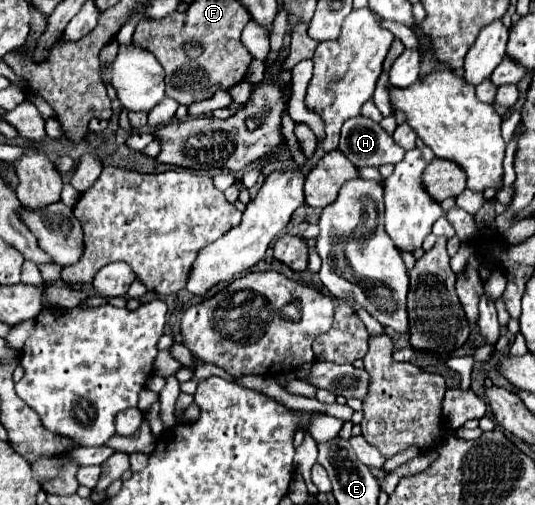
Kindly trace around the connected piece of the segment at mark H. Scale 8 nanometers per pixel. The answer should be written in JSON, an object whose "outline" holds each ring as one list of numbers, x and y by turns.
{"outline":[[365,116,349,118,341,128,339,150,357,166,383,166,403,160,405,150,373,120]]}

